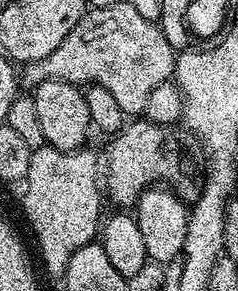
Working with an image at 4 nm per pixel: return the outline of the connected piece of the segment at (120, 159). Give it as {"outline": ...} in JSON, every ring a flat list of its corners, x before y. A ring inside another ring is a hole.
{"outline":[[133,118,126,123,120,132,103,152,103,188,118,204,118,209,129,210,136,205,138,198,150,186,168,186,182,200,192,202,197,199,198,181,193,181,185,173,185,164,177,153,177,140,170,129,163,124,156,124,144,118]]}

